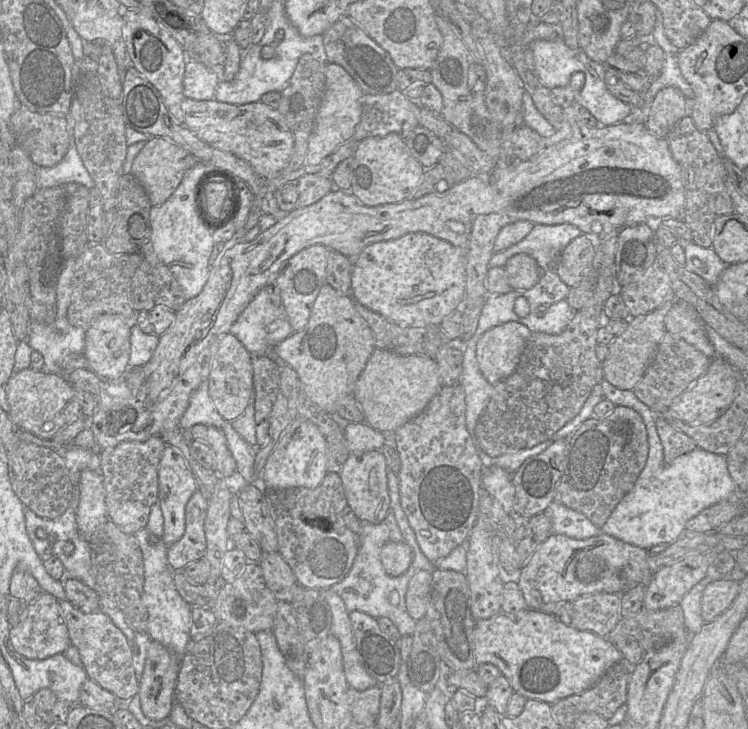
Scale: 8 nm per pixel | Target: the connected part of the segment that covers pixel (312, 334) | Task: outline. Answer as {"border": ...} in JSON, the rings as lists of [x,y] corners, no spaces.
{"border":[[[325,283],[314,301],[307,325],[278,343],[272,354],[277,361],[290,365],[298,374],[309,398],[322,410],[332,414],[337,412],[339,400],[353,396],[356,382],[375,348],[373,332],[356,311],[353,297],[344,295]]]}

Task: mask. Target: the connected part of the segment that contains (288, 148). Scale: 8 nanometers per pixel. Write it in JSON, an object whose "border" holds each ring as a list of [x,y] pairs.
{"border":[[[185,98],[182,102],[184,125],[200,140],[229,152],[247,162],[264,179],[279,175],[290,162],[294,137],[284,117],[277,109],[261,102],[233,105],[217,100],[196,101]]]}

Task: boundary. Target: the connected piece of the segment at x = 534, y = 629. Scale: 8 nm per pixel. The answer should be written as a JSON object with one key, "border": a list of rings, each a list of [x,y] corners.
{"border":[[[530,608],[515,614],[501,611],[491,618],[476,621],[473,642],[476,665],[484,663],[495,665],[508,679],[514,692],[526,699],[536,699],[548,704],[588,690],[610,667],[623,659],[617,646],[606,637],[577,630],[571,625],[564,624],[553,614]]]}

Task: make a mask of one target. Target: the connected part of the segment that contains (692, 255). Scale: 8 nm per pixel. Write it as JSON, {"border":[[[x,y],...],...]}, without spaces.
{"border":[[[690,241],[686,244],[684,252],[686,258],[684,266],[711,285],[718,281],[727,267],[712,247],[702,247]]]}

